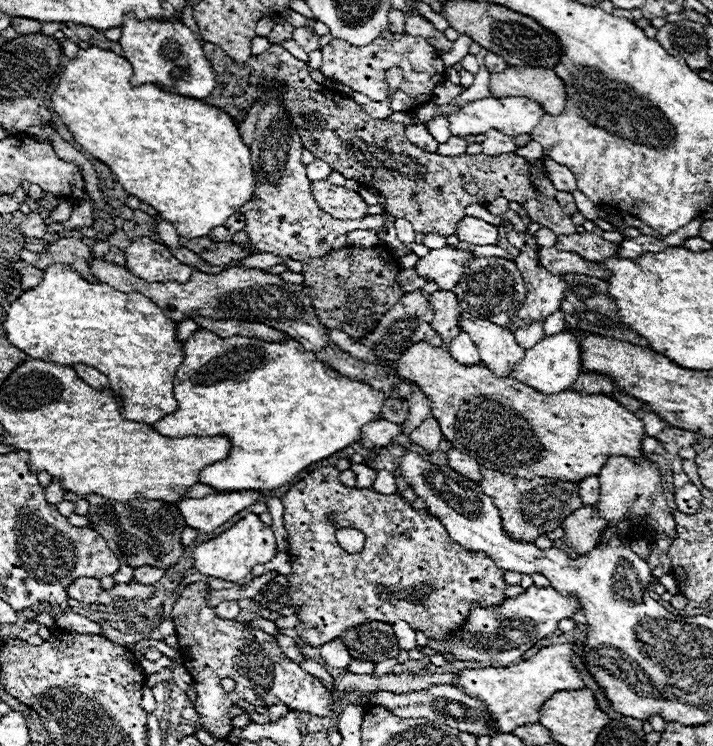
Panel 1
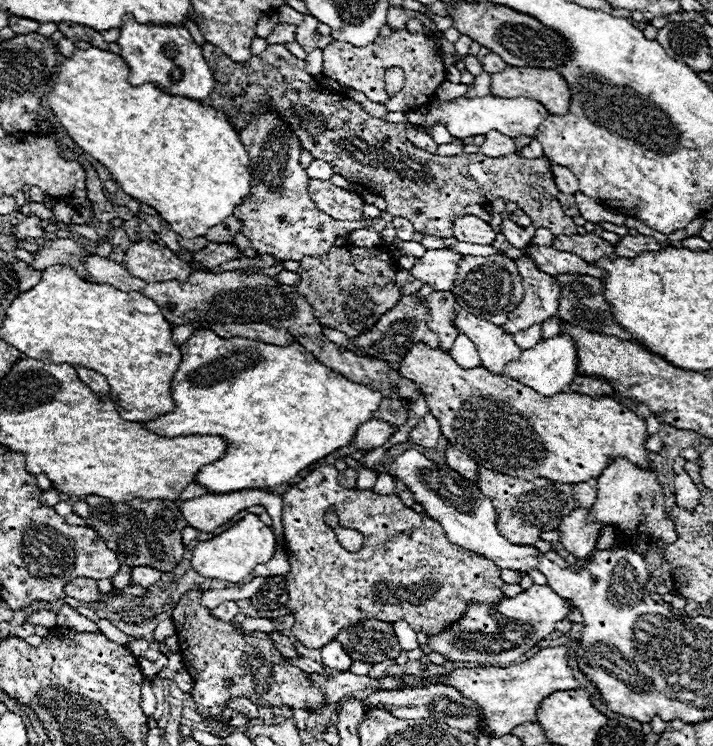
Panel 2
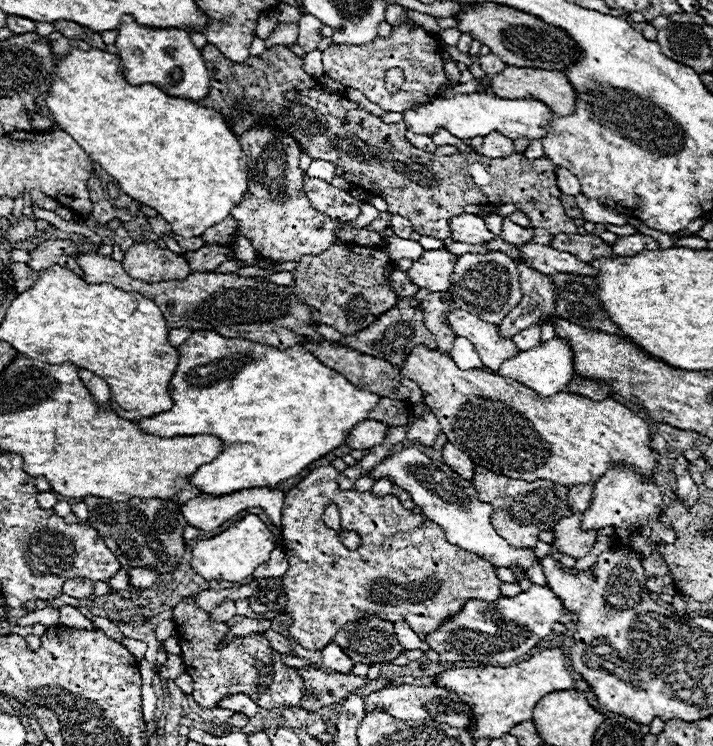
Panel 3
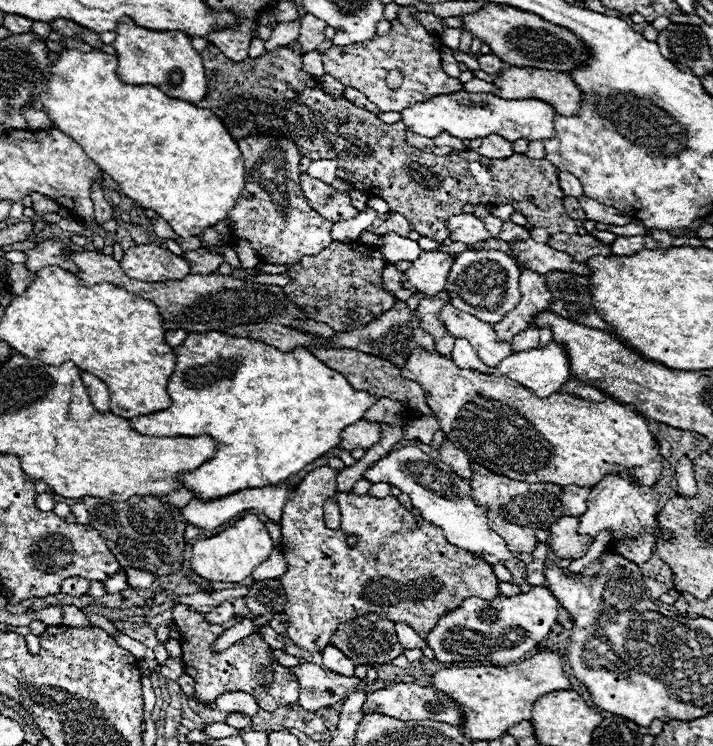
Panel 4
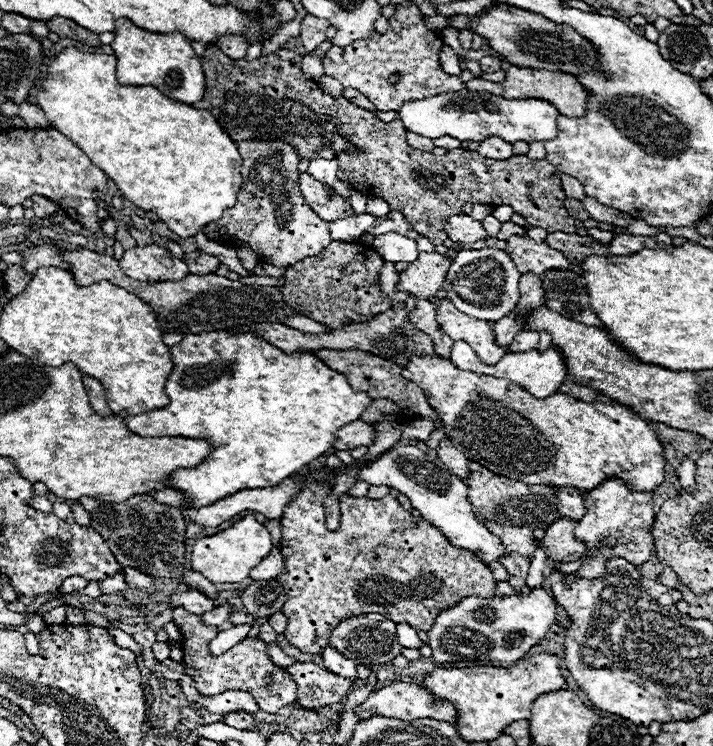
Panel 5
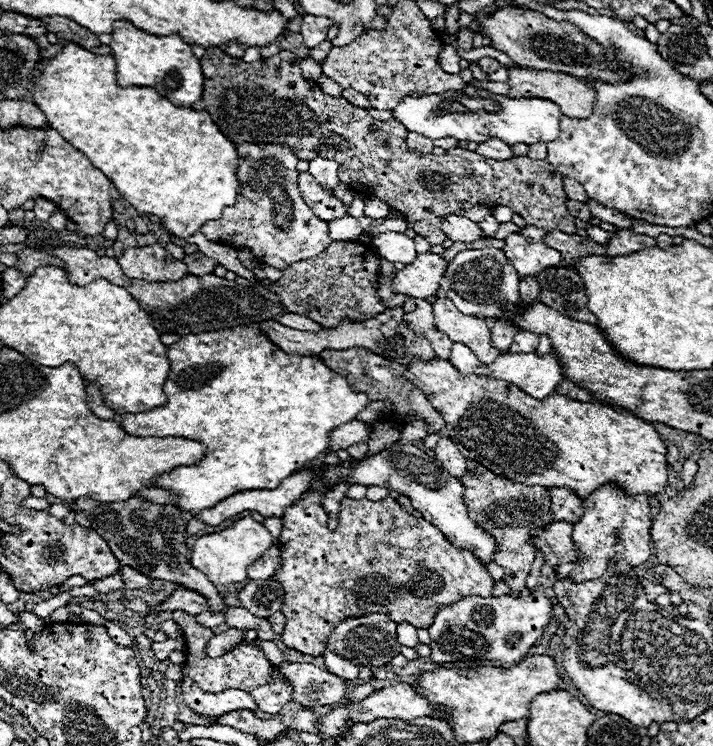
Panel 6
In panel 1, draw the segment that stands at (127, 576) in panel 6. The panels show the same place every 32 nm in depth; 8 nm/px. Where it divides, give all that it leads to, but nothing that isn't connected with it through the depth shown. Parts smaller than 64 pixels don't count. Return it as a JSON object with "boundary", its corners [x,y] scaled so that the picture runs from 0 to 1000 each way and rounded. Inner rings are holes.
{"boundary":[[[213,759],[188,761],[188,777],[191,777],[191,780],[196,780],[196,783],[216,783],[216,780],[222,780],[230,769],[233,769],[233,764],[213,761]]]}

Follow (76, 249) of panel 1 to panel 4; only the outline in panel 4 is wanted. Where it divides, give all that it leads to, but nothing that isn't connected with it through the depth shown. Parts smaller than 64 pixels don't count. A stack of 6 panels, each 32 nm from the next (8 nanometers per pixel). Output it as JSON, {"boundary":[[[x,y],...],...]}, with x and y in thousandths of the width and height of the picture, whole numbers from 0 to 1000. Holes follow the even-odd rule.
{"boundary":[[[65,322],[45,335],[36,335],[34,357],[45,365],[53,365],[56,359],[65,359],[65,357],[84,357],[90,362],[107,365],[107,357],[98,349],[93,349],[95,338],[101,338],[101,332],[95,332],[90,324]]]}

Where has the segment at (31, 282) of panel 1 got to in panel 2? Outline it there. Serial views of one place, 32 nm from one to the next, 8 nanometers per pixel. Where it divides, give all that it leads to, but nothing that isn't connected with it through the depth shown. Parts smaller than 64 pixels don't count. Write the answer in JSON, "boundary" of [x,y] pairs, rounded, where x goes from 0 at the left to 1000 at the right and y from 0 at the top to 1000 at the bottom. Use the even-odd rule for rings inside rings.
{"boundary":[[[20,351],[17,354],[17,362],[22,365],[22,373],[25,373],[25,389],[28,391],[36,391],[42,389],[45,383],[50,383],[50,378],[56,378],[56,365],[53,362],[45,362],[39,354],[34,351]]]}

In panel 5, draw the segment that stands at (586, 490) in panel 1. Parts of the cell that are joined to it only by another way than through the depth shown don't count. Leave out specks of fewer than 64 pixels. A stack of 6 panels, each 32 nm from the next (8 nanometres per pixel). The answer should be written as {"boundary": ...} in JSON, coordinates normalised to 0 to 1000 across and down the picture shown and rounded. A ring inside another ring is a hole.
{"boundary":[[[788,651],[780,657],[780,684],[785,694],[808,697],[819,692],[819,662],[813,662],[808,654]]]}

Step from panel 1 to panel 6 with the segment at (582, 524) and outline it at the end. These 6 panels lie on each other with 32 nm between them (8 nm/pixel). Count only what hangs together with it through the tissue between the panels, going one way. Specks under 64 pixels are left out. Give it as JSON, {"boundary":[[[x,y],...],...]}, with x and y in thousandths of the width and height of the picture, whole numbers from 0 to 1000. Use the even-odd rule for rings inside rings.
{"boundary":[[[774,700],[763,708],[757,718],[743,721],[746,724],[743,729],[752,735],[752,740],[760,740],[766,759],[780,761],[785,756],[808,751],[808,735],[799,721],[802,708],[805,708],[802,702]]]}

